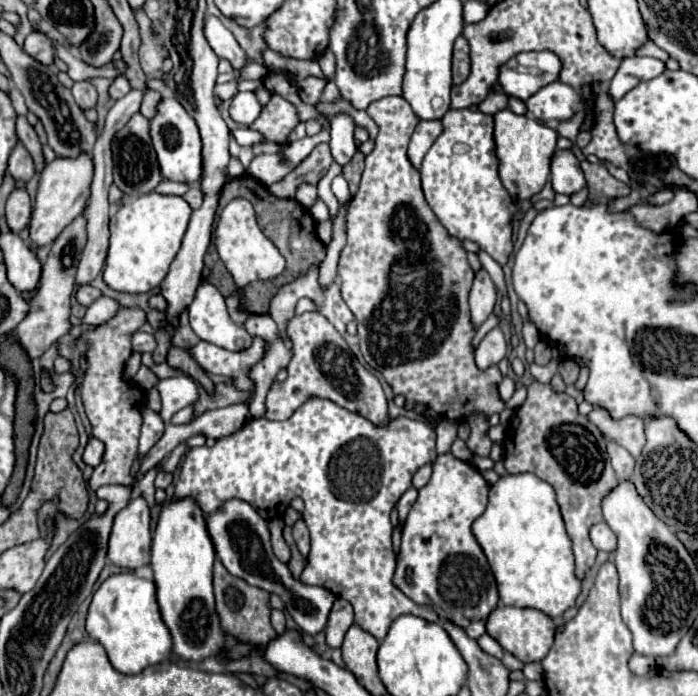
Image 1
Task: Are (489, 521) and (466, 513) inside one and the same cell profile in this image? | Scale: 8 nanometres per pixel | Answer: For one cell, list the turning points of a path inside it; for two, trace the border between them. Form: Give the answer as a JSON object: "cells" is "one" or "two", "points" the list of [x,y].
{"cells":"two","points":[[490,485],[487,508],[480,517],[475,519],[472,532],[475,539],[479,542],[481,549],[485,552],[489,567],[495,576],[500,600]]}

